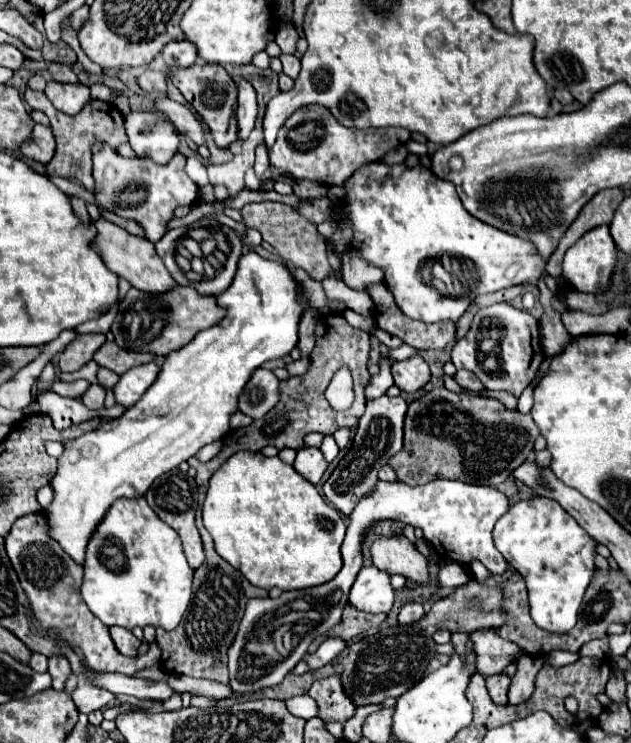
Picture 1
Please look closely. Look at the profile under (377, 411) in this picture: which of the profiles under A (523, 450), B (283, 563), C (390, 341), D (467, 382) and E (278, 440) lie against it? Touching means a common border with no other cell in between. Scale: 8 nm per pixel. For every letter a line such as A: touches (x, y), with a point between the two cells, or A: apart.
A: touches (402, 434)
B: touches (333, 505)
C: apart
D: apart
E: touches (361, 415)

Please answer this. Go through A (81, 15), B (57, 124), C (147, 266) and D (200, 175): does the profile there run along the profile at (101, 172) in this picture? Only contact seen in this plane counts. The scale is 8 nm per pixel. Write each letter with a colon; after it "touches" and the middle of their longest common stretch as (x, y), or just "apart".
A: apart
B: touches (92, 160)
C: touches (150, 239)
D: touches (188, 176)

